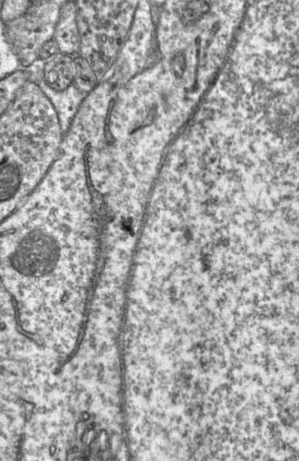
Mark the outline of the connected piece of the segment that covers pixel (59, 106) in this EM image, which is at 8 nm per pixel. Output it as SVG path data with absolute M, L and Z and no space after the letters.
M38 67L26 70L29 70L29 80L35 82L52 102L58 115L60 129L65 134L86 93L82 92L74 82L63 91L54 90L46 83Z

